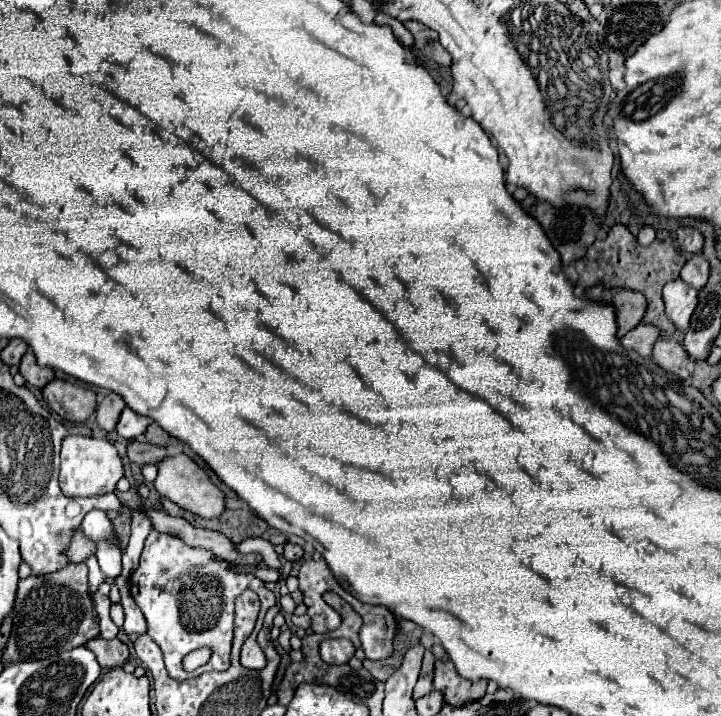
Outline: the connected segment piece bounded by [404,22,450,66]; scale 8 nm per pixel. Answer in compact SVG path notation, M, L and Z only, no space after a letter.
M404 22L404 26L412 32L414 44L424 56L428 56L440 66L450 66L450 54L440 46L438 34L434 30L426 28L424 24L416 24L416 22Z

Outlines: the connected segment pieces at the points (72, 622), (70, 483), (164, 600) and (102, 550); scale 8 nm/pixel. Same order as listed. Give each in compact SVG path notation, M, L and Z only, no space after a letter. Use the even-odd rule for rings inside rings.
M68 564L50 576L20 580L12 618L14 626L4 650L4 660L40 660L82 646L98 636L98 620L94 620L94 606L88 594L86 564Z
M68 436L62 442L62 464L60 464L60 490L64 496L78 498L78 496L98 496L116 490L118 480L124 476L124 468L118 456L118 450L100 438L86 438L86 436Z
M156 530L148 534L144 552L140 556L140 566L130 578L130 592L146 616L146 622L148 622L146 634L160 646L166 670L172 678L176 680L196 678L204 672L226 670L230 666L234 600L246 588L254 588L254 592L260 596L262 612L260 612L254 632L246 638L242 646L240 660L246 668L260 670L266 666L266 658L260 646L256 644L256 634L262 628L266 610L276 604L274 592L270 592L266 584L254 574L236 572L226 560L216 558L210 550L190 548L180 538L162 534ZM220 596L222 596L222 604L220 604ZM198 648L210 648L212 656L205 665L196 668L194 672L186 672L182 666L182 659L188 652L198 650Z
M92 510L82 520L80 528L90 540L96 542L96 558L100 562L102 572L108 578L116 578L122 570L122 564L120 564L122 552L116 542L116 530L112 520L106 516L106 512Z

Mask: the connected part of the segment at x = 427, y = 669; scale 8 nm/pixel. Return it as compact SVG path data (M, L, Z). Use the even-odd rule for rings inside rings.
M424 656L422 672L420 672L420 678L414 688L414 700L418 700L420 696L424 696L426 692L432 690L432 678L434 678L434 656Z

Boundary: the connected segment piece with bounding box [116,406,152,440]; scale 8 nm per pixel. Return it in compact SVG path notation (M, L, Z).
M126 406L126 408L122 410L122 416L120 416L120 422L118 422L116 430L118 430L118 434L120 434L122 438L134 440L136 436L140 436L140 434L146 432L146 428L148 428L150 422L152 422L150 418L140 416L140 414L136 414L134 410L130 410L130 408Z

